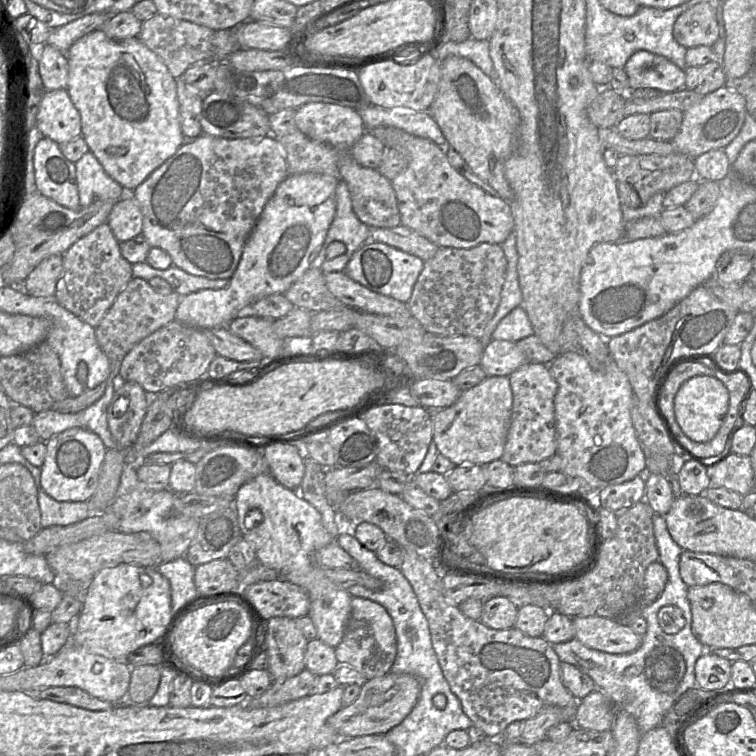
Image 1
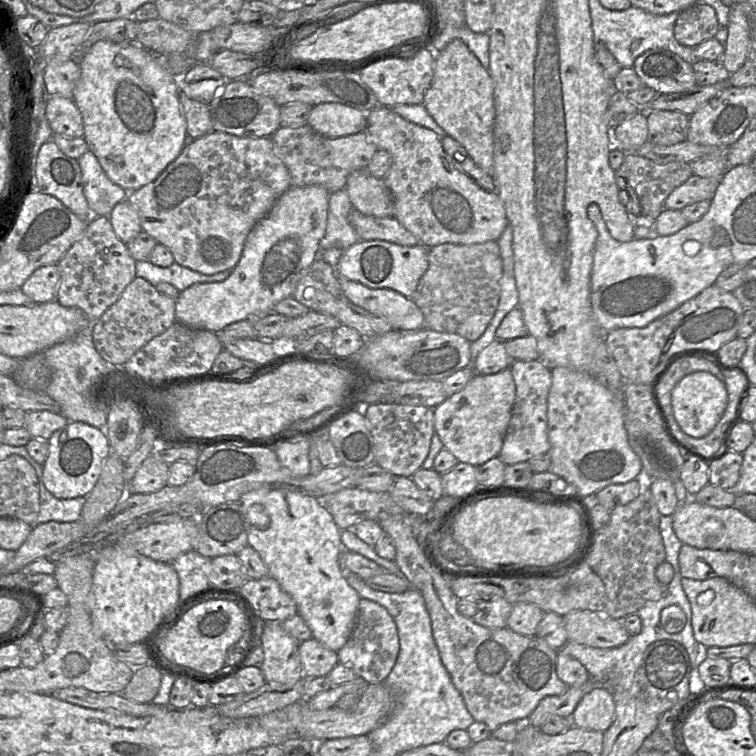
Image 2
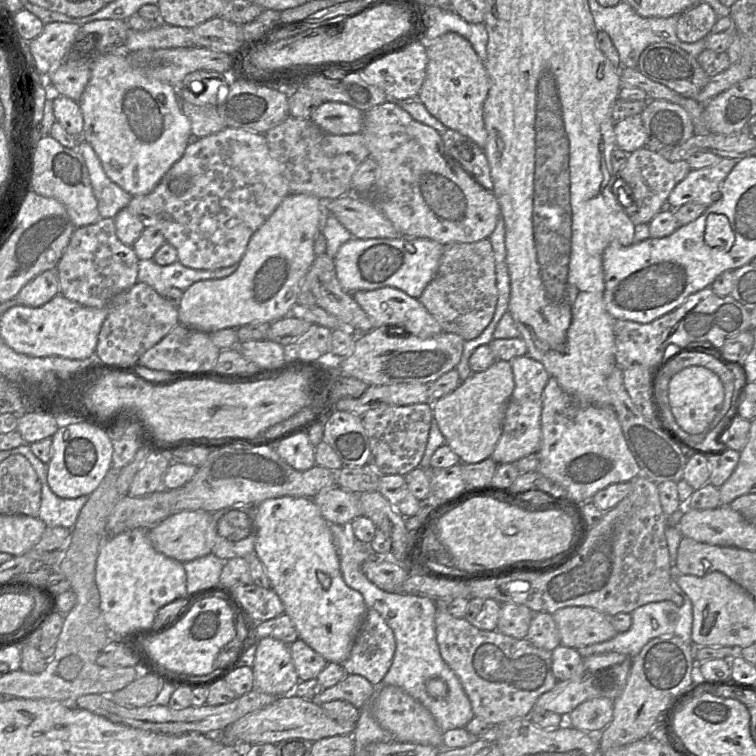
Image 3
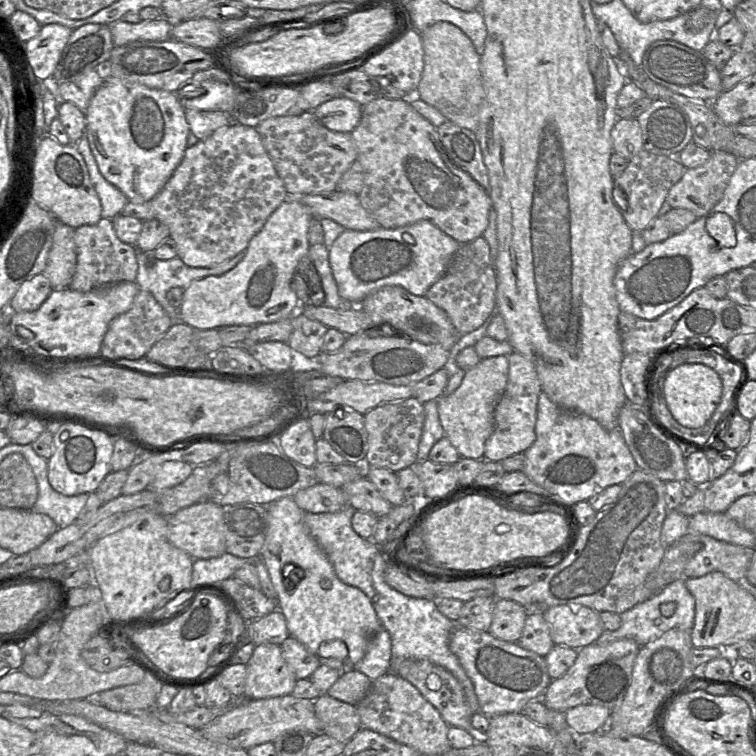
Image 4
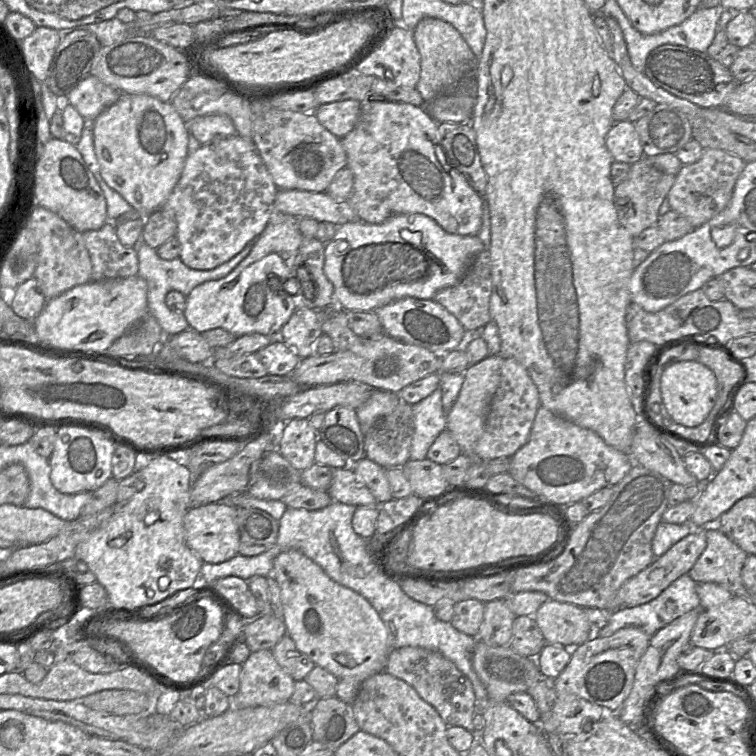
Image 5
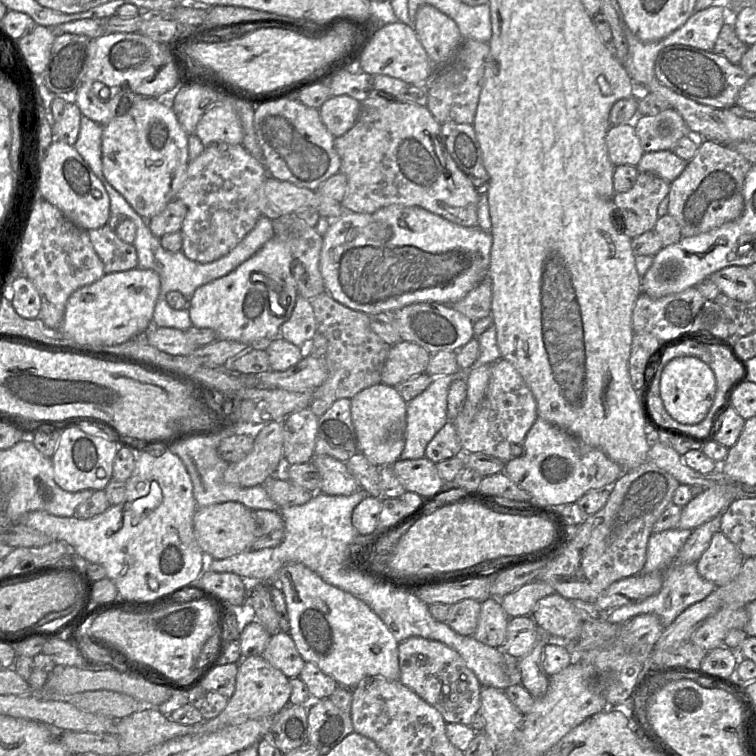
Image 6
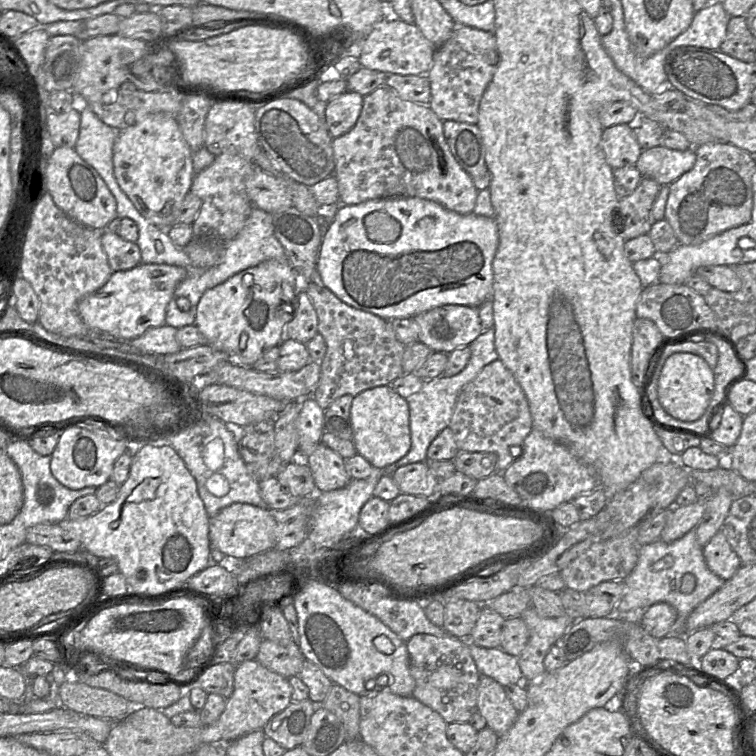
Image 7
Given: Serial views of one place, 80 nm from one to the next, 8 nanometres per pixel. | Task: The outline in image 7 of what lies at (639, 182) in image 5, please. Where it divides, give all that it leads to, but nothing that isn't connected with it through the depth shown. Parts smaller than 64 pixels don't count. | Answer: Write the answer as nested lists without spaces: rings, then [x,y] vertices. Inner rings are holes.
[[[642,177],[631,195],[619,199],[613,211],[613,226],[624,240],[648,235],[656,222],[652,206],[660,189],[661,185],[655,180]]]

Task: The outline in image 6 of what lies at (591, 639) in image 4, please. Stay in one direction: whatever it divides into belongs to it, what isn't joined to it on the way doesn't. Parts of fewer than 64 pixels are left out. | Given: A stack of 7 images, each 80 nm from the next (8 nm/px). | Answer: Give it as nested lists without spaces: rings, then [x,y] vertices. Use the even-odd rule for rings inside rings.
[[[558,593],[540,599],[532,617],[540,631],[557,641],[576,638],[583,623],[571,601]]]

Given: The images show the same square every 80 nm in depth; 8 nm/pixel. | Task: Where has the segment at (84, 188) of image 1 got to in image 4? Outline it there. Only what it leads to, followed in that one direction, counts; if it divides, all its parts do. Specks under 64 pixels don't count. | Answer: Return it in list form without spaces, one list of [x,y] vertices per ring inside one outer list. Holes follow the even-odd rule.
[[[85,135],[75,144],[75,146],[85,161],[90,180],[99,197],[102,218],[113,220],[128,203],[128,198],[102,176]]]

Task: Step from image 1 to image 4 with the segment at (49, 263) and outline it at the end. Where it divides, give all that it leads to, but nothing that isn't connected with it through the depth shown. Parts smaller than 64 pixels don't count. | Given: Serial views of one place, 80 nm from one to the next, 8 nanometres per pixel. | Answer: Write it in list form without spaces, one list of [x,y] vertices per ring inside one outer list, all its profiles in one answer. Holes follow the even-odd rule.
[[[43,273],[33,276],[20,285],[9,302],[9,312],[37,310],[52,290],[53,287],[50,281]]]

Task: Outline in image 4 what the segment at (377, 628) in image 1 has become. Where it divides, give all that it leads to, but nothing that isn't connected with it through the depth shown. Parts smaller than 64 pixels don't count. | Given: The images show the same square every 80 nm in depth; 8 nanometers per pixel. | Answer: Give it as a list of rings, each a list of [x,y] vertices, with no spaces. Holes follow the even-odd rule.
[[[381,626],[371,638],[364,657],[353,670],[367,675],[371,680],[391,671],[392,641],[389,632]]]

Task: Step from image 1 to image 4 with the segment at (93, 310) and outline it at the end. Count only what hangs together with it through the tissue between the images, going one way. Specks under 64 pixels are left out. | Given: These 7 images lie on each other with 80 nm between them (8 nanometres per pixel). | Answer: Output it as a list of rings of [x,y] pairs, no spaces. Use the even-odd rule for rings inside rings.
[[[101,218],[96,224],[75,228],[74,241],[77,253],[76,270],[68,288],[88,292],[123,281],[136,281],[137,249],[135,245],[126,244],[116,236],[112,219]]]

